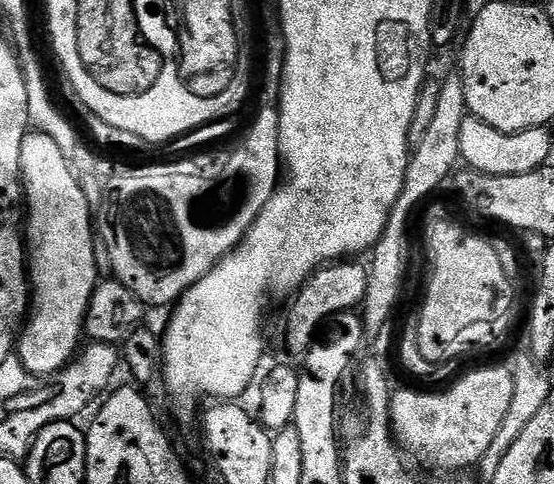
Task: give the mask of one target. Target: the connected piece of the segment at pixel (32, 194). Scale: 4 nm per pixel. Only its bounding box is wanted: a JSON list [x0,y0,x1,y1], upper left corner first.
[16,132,100,376]

